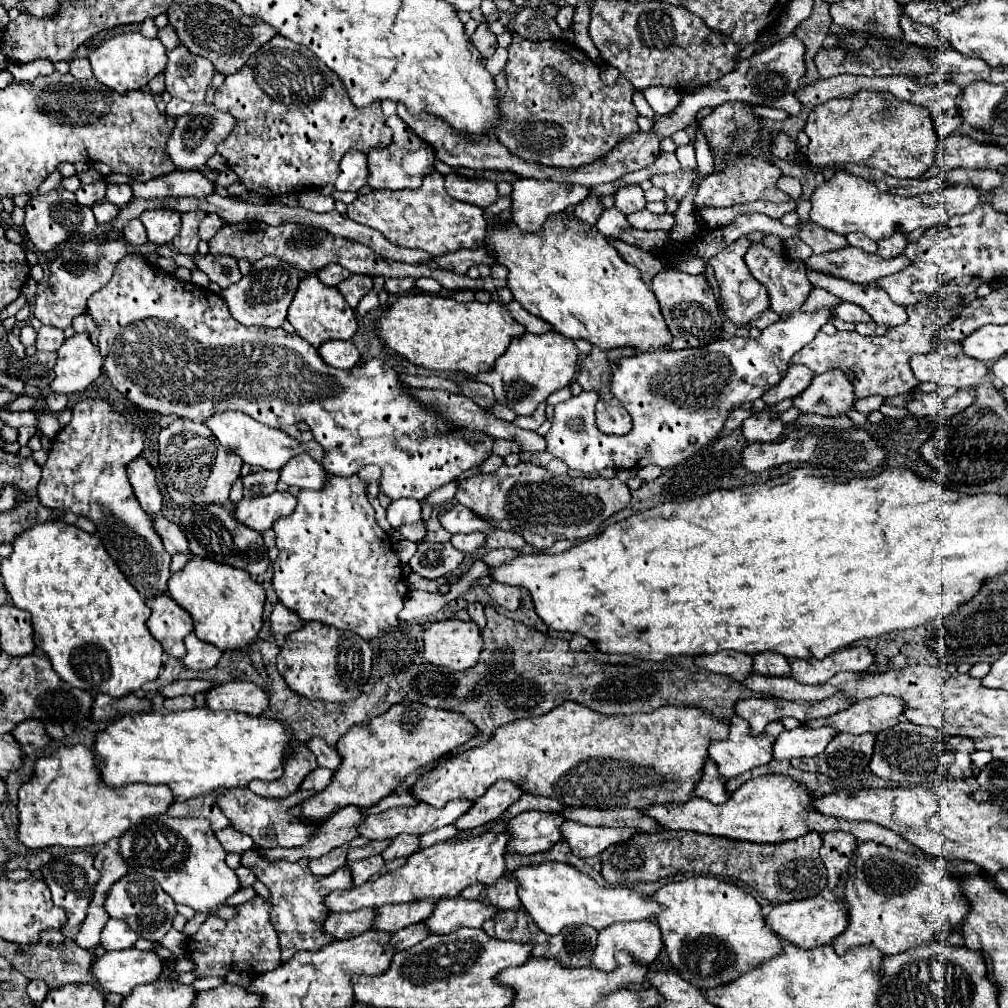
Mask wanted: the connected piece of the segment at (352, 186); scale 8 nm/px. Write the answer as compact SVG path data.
M350 151L350 155L342 157L340 175L334 187L336 191L358 191L366 185L366 177L368 177L366 155L362 155L360 151Z

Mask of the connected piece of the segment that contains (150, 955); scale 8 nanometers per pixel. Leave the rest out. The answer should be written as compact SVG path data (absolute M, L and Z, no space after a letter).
M106 951L92 961L92 977L104 993L128 995L136 985L154 983L162 973L164 961L154 951Z

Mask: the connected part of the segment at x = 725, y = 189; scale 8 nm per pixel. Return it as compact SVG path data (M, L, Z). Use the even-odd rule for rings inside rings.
M726 155L726 171L722 175L710 175L710 179L704 179L702 185L698 187L698 193L694 195L694 209L704 209L704 207L734 207L734 205L744 205L752 201L772 201L772 203L782 203L788 201L790 197L782 193L776 187L776 181L780 179L782 171L774 167L772 163L764 159L756 159L752 155L736 155L730 159Z

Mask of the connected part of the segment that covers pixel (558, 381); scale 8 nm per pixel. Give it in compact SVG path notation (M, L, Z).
M548 331L542 335L524 333L522 337L510 341L506 353L496 359L490 371L468 375L468 379L490 385L496 401L500 405L514 409L516 415L530 415L534 413L538 403L546 401L550 393L566 387L572 381L576 373L576 363L578 363L578 349L574 341L562 339L562 335L558 335L556 331Z

